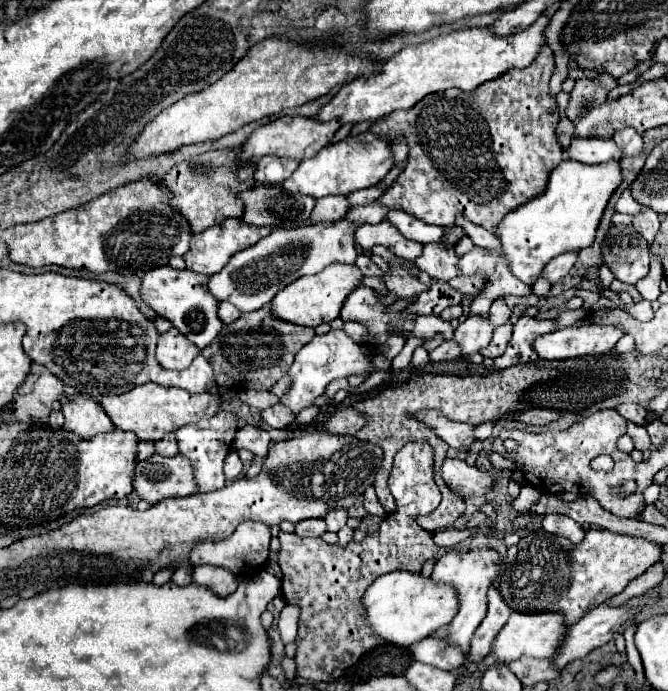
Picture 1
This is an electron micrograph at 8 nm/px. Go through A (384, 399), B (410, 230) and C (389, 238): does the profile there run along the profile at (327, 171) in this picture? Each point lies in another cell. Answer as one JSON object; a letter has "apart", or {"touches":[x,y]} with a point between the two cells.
{"A":"apart","B":"apart","C":"apart"}

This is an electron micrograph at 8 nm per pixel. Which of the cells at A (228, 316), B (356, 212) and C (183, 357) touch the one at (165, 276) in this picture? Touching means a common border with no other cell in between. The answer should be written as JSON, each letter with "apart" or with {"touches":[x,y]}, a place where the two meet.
{"A":{"touches":[219,314]},"B":{"touches":[211,292]},"C":{"touches":[187,338]}}

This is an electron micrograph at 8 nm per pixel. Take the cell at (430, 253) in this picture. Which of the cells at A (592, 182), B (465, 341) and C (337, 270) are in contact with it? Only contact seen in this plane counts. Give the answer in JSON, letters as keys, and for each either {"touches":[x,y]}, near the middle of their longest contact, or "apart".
{"A":{"touches":[458,266]},"B":"apart","C":"apart"}

